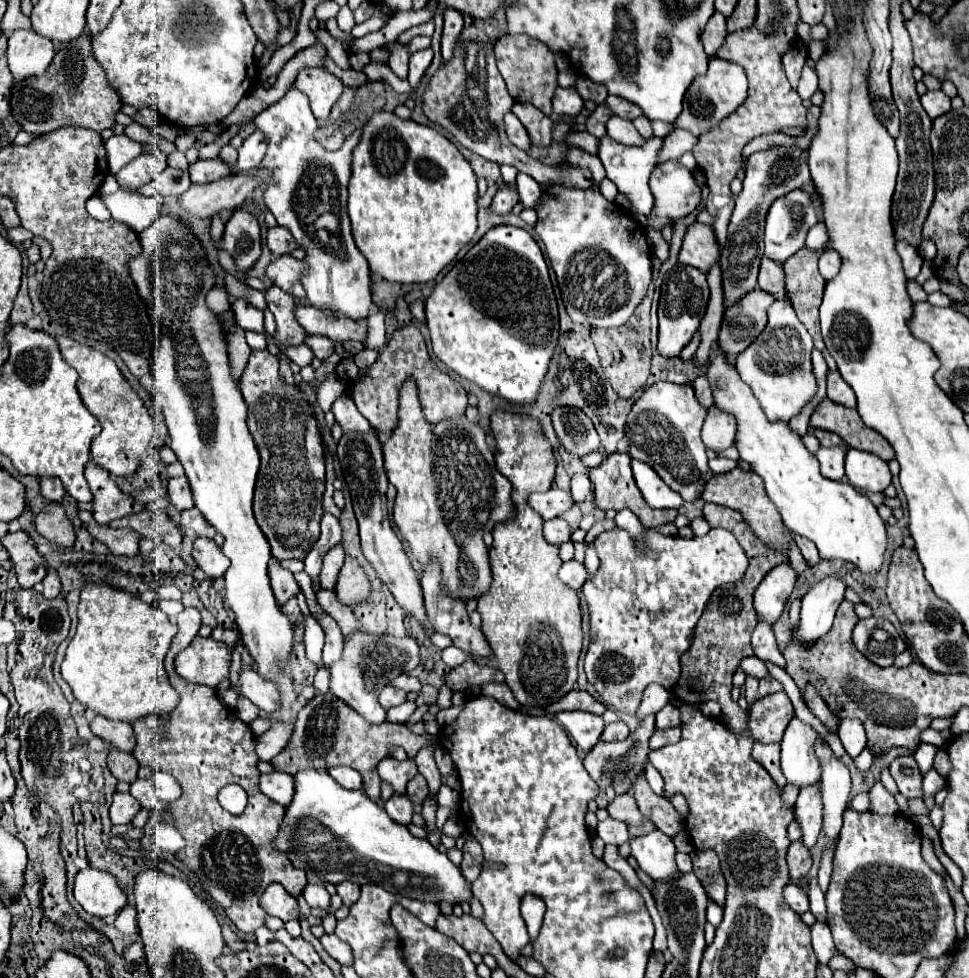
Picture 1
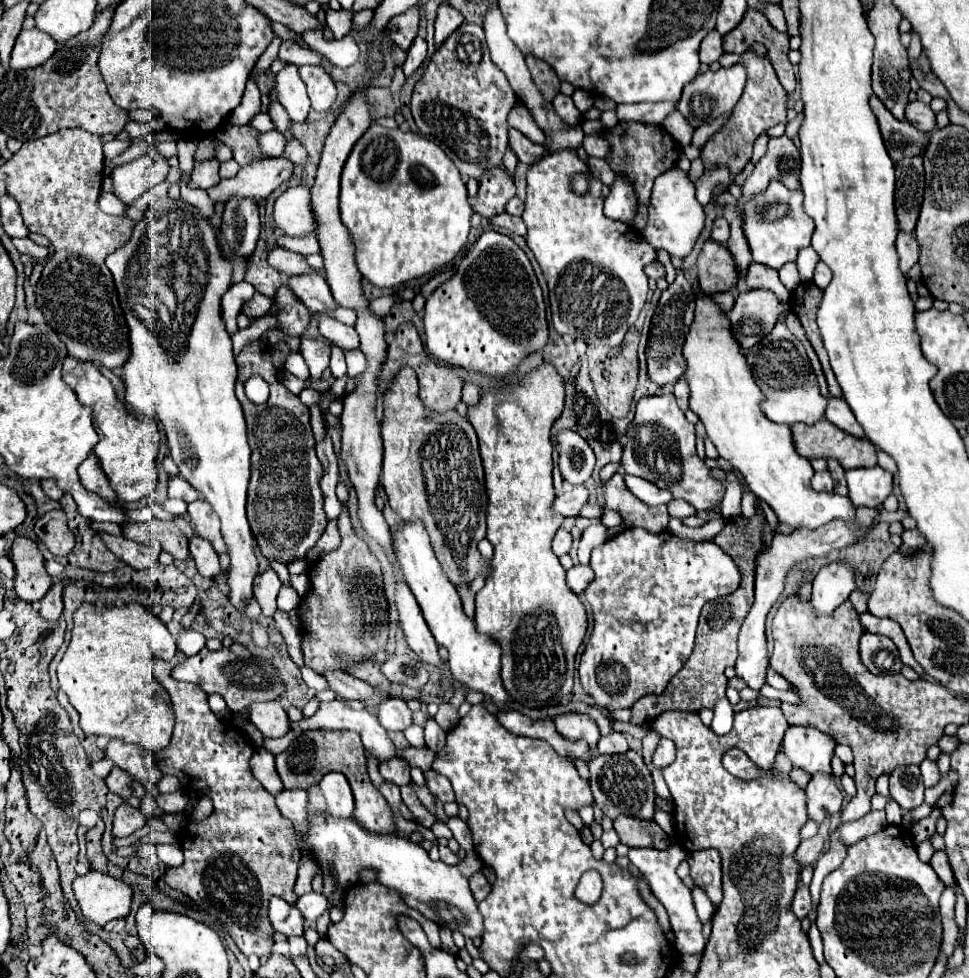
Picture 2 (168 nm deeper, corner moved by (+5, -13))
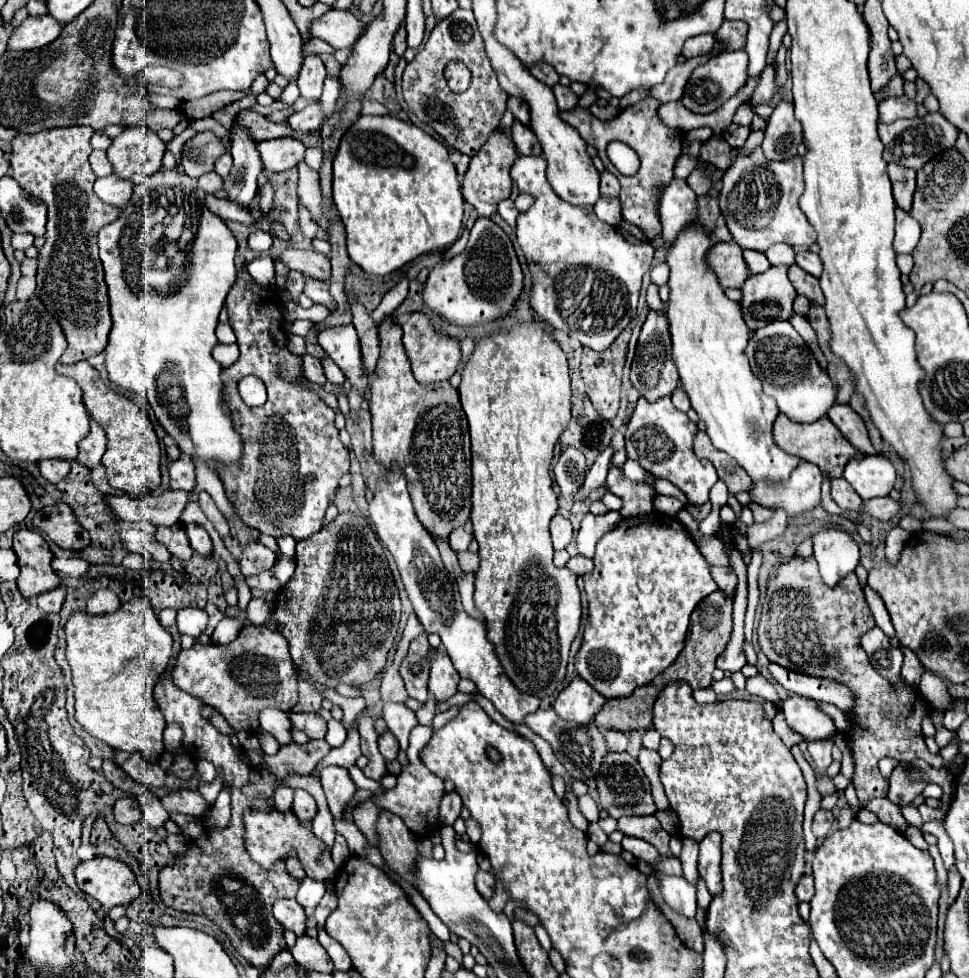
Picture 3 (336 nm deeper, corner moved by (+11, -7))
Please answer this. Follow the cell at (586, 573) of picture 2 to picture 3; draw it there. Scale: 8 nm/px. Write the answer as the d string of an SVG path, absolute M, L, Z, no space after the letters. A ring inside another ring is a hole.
M577 555L577 557L571 557L571 559L569 559L567 567L569 567L575 575L585 575L585 573L589 573L589 571L593 569L593 561L587 559L587 557Z

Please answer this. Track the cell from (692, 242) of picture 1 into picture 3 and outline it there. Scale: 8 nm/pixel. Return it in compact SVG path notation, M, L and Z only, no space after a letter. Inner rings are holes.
M717 241L709 253L707 253L707 265L715 271L719 285L723 289L727 287L735 287L739 289L743 285L743 281L749 277L749 269L743 261L743 249L735 243L721 243Z

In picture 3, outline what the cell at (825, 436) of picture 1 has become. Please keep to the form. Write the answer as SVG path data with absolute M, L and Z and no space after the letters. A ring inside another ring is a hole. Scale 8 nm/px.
M843 477L831 479L831 497L839 507L843 507L847 511L859 511L861 503L863 503L861 497L853 491L853 487Z

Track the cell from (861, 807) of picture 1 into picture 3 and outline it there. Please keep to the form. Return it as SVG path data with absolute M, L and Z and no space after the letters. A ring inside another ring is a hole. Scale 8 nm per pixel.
M901 805L901 813L903 813L903 817L907 819L909 825L915 825L917 829L921 829L923 821L921 821L921 815L919 815L917 807L913 807L913 805Z

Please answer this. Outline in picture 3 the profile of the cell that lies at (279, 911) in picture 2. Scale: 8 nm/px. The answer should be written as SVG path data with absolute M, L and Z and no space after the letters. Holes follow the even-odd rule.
M277 899L273 903L273 915L285 929L291 929L297 937L305 933L305 911L295 899Z

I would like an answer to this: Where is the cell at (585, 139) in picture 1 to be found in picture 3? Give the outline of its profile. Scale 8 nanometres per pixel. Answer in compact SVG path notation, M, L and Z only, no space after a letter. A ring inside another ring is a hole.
M609 171L601 173L601 193L603 195L619 195L619 181Z

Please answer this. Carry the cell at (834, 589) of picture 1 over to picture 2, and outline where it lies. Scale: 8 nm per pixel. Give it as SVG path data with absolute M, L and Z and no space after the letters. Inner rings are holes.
M833 561L815 575L811 601L817 613L833 613L855 589L855 571L845 561Z

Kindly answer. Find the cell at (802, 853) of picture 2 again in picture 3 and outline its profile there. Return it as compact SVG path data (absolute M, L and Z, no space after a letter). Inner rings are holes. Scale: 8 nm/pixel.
M819 809L815 813L815 819L813 819L813 833L817 839L825 839L829 835L829 831L833 829L833 821L835 821L835 815L831 811L825 811L825 809Z

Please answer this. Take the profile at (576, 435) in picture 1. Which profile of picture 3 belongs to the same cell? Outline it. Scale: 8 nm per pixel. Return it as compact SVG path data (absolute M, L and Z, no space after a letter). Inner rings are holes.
M567 445L553 469L555 481L565 497L573 497L577 493L577 489L583 483L585 471L587 471L587 465L585 465L583 453L579 453L579 449L575 449L573 445Z

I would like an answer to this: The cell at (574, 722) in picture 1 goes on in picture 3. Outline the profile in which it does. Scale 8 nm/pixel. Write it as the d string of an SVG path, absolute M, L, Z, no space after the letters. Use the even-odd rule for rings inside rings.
M575 677L571 685L559 693L553 709L565 721L587 725L593 721L595 713L603 709L605 703L607 699L599 695L587 681L583 681L581 677Z

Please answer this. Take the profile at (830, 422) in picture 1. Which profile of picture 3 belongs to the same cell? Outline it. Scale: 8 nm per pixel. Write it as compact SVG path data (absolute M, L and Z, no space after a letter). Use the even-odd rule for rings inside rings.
M779 415L777 421L775 421L775 427L773 427L773 439L775 443L787 451L789 455L797 455L809 463L815 463L821 467L821 471L829 473L829 477L841 477L843 475L843 469L847 465L849 459L859 459L863 457L863 453L859 453L841 433L839 429L829 421L829 417L821 417L819 421L815 423L809 423L809 425L801 425L801 423L795 423L791 421L789 417L785 415Z

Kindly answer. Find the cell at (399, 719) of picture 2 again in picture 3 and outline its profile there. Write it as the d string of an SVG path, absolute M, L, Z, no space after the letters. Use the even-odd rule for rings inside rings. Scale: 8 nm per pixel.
M385 703L381 717L385 719L391 733L397 737L401 751L407 751L409 731L417 725L415 713L411 709L407 709L403 703Z

